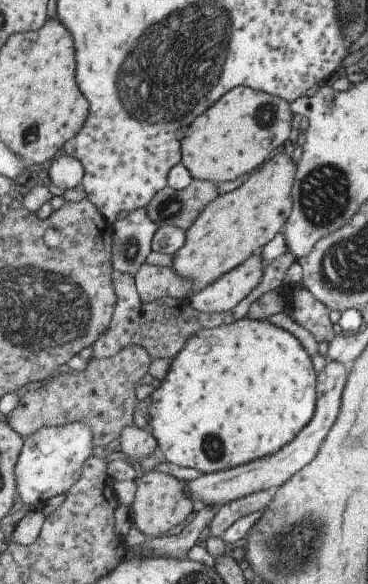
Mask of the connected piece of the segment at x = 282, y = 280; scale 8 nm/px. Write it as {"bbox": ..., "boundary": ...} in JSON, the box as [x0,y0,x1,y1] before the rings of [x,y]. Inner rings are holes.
{"bbox":[93,251,298,359],"boundary":[[[287,251],[279,259],[266,263],[265,275],[261,283],[251,292],[251,295],[247,296],[247,299],[239,303],[233,311],[214,314],[197,311],[190,300],[187,299],[178,301],[169,298],[163,301],[145,303],[138,291],[136,278],[129,275],[129,273],[115,272],[114,288],[115,293],[117,293],[118,304],[110,328],[93,345],[93,356],[99,357],[99,359],[109,359],[113,355],[117,355],[125,345],[143,345],[149,351],[151,357],[155,358],[176,356],[185,347],[185,343],[193,337],[193,333],[199,333],[201,329],[235,323],[239,319],[249,317],[251,305],[259,301],[266,293],[282,287],[286,283],[286,277],[291,266],[298,261],[291,251]]]}

